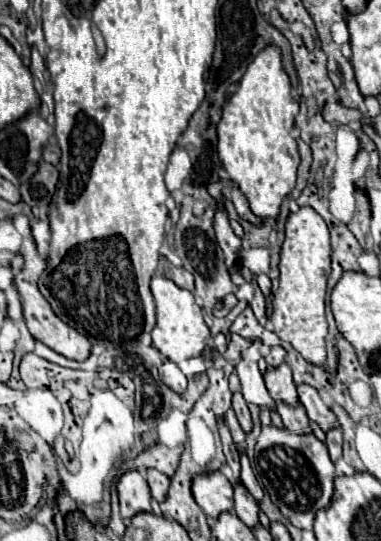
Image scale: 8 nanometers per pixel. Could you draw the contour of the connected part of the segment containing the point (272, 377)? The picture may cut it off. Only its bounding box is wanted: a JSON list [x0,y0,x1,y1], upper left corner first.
[263,364,297,404]

